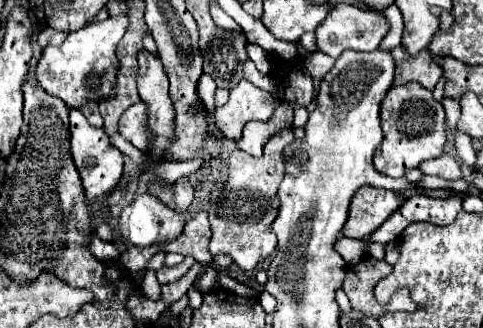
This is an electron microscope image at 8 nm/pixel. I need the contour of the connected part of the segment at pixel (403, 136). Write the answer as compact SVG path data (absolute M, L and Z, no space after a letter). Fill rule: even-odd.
M409 82L403 86L393 86L387 92L387 98L381 104L381 128L383 128L383 142L377 148L373 164L379 172L401 178L407 170L417 168L421 162L439 158L443 154L443 146L447 142L445 120L443 120L443 106L433 98L433 92Z

